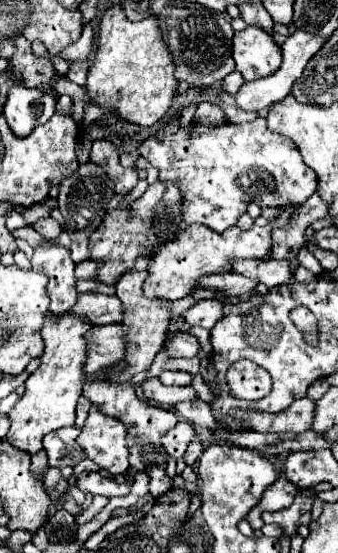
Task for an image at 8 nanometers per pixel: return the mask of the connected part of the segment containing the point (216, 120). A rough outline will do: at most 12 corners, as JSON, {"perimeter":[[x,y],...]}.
{"perimeter":[[198,105],[193,122],[220,126],[227,119],[219,106]]}

